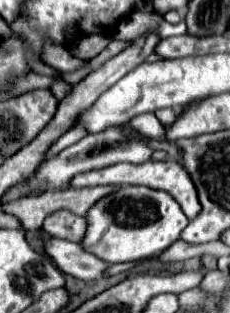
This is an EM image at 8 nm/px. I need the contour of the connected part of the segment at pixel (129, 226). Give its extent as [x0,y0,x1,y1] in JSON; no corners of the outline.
[83,187,189,263]

